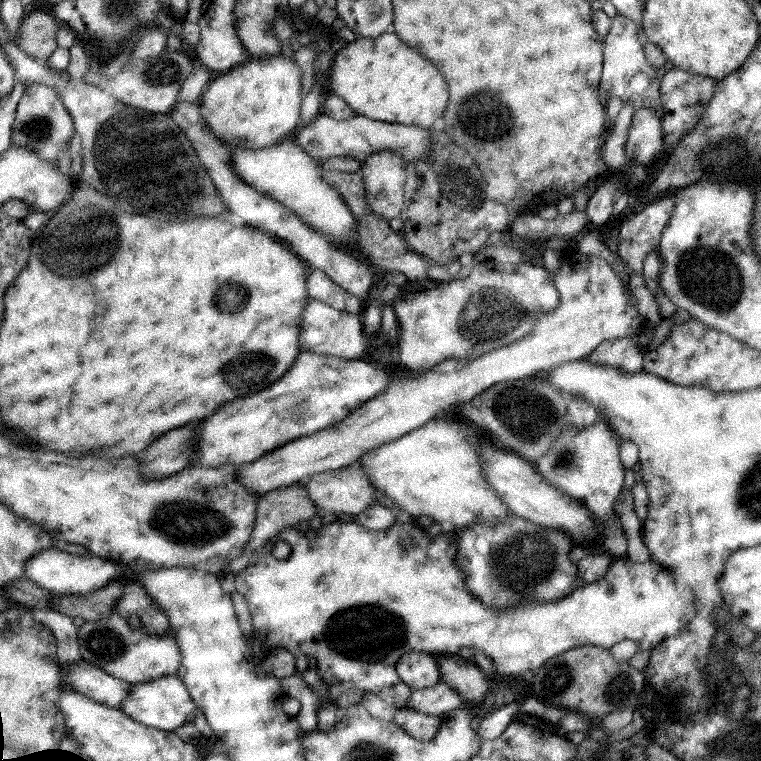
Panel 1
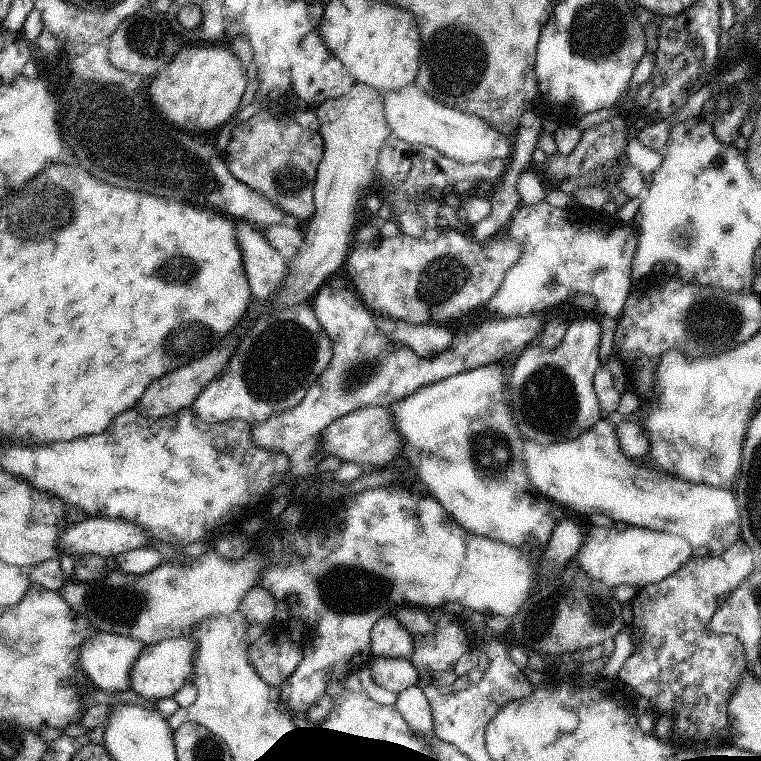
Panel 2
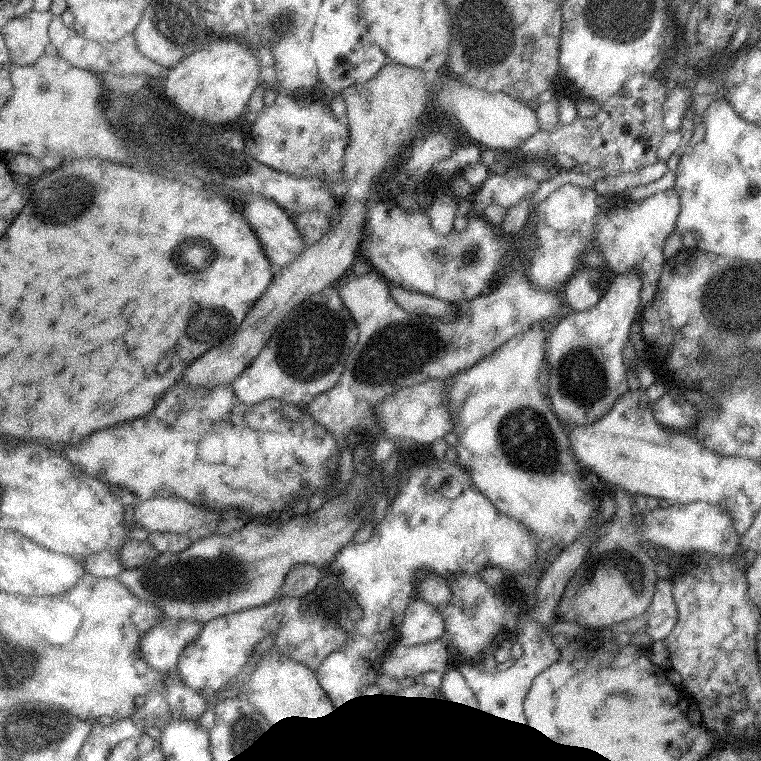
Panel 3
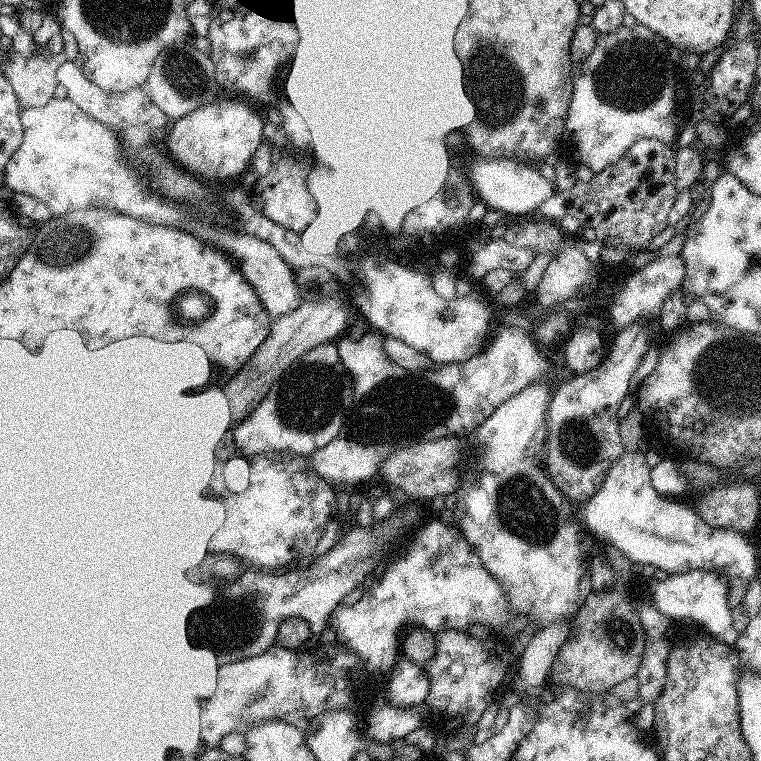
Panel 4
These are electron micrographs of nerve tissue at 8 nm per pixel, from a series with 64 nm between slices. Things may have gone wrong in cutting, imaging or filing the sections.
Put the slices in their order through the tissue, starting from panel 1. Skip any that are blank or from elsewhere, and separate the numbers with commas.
1, 2, 3, 4

